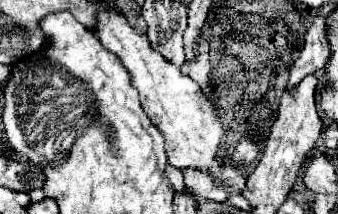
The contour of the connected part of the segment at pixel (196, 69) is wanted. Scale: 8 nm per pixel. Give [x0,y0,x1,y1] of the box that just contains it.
[182,38,210,94]

